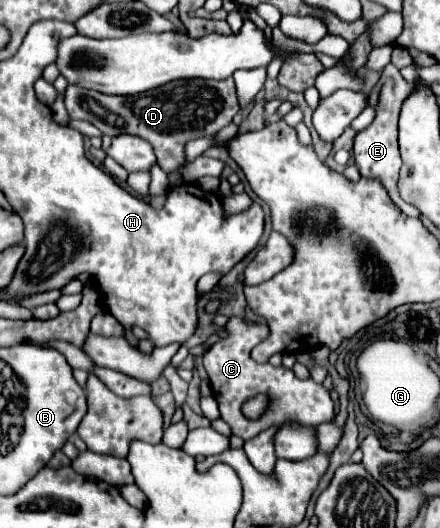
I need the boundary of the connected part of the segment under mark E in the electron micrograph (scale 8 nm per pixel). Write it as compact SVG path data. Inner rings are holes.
M388 64L382 70L378 84L372 88L372 92L366 98L368 106L372 106L376 110L376 118L366 130L356 134L356 138L354 138L354 158L356 158L356 166L358 166L362 176L380 178L382 180L382 184L386 186L386 190L388 190L388 194L392 198L392 202L402 212L406 212L408 216L420 216L420 210L416 206L404 202L400 192L398 192L398 172L400 172L400 166L402 166L400 152L398 152L398 114L400 114L400 106L406 100L406 96L410 94L410 90L412 88L402 78L402 74L398 72L396 66Z

